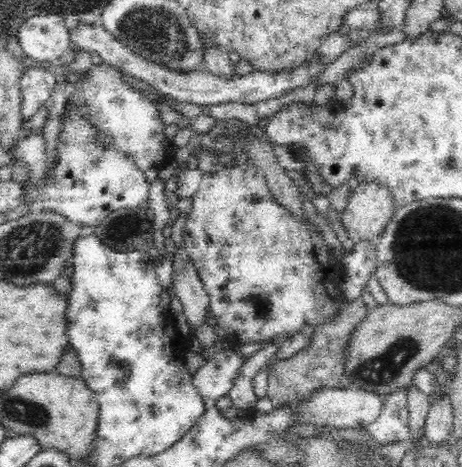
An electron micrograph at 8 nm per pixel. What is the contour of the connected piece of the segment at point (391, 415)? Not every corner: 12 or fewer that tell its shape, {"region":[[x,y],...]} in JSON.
{"region":[[410,385],[384,396],[369,434],[377,442],[410,437]]}

